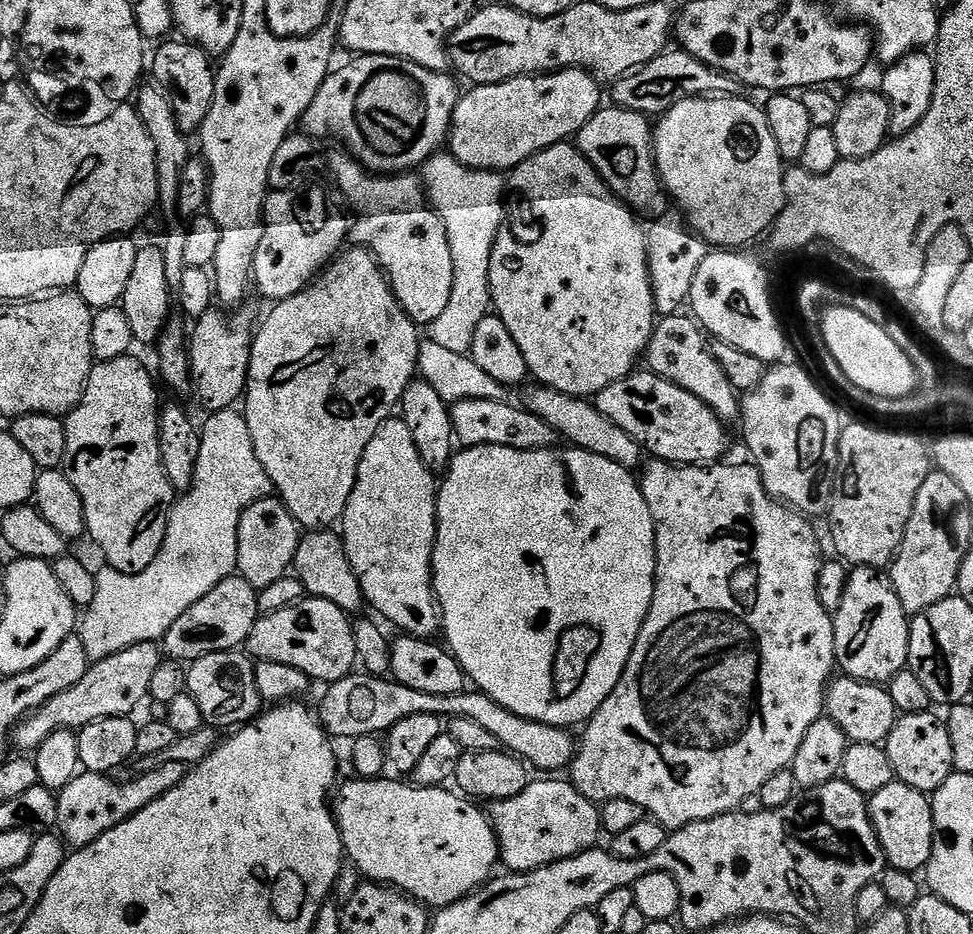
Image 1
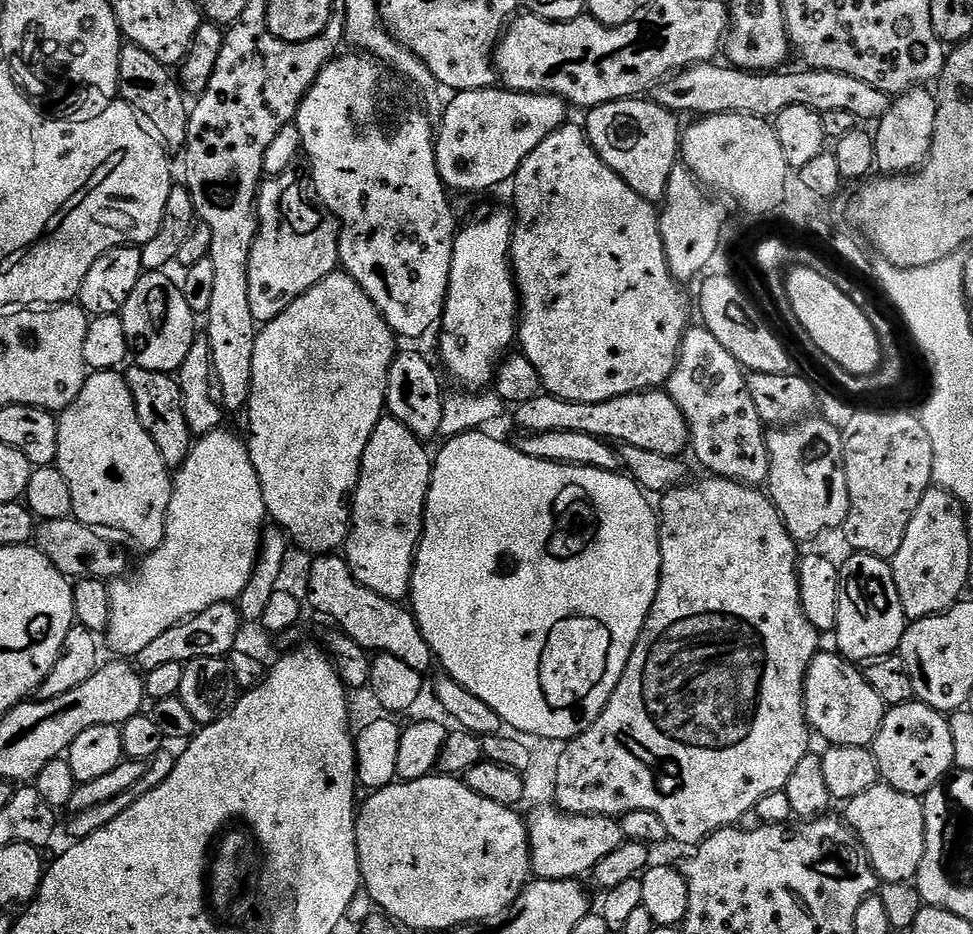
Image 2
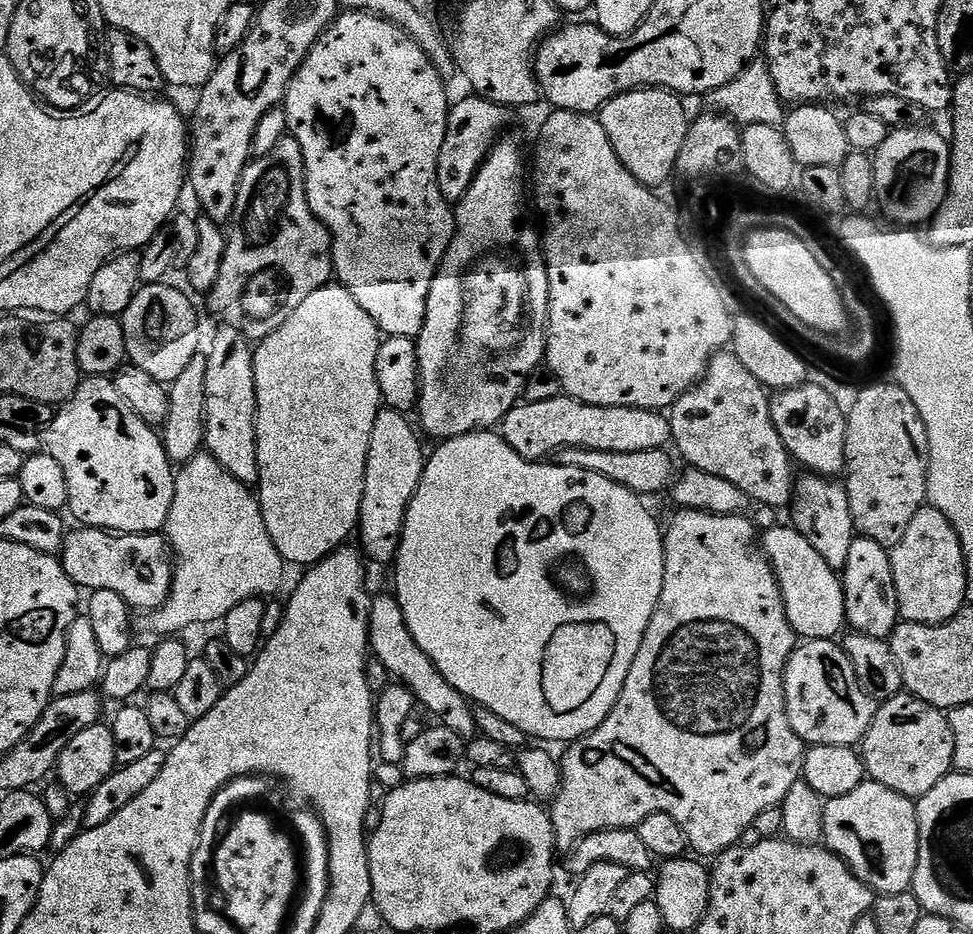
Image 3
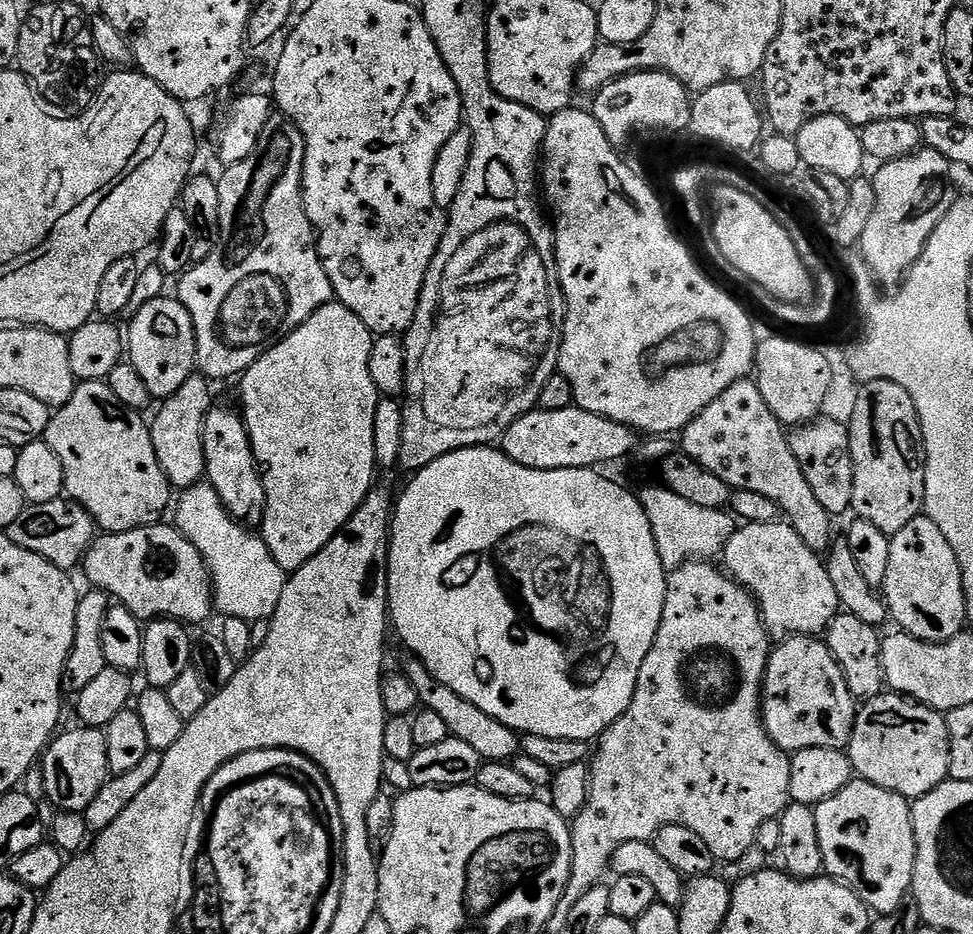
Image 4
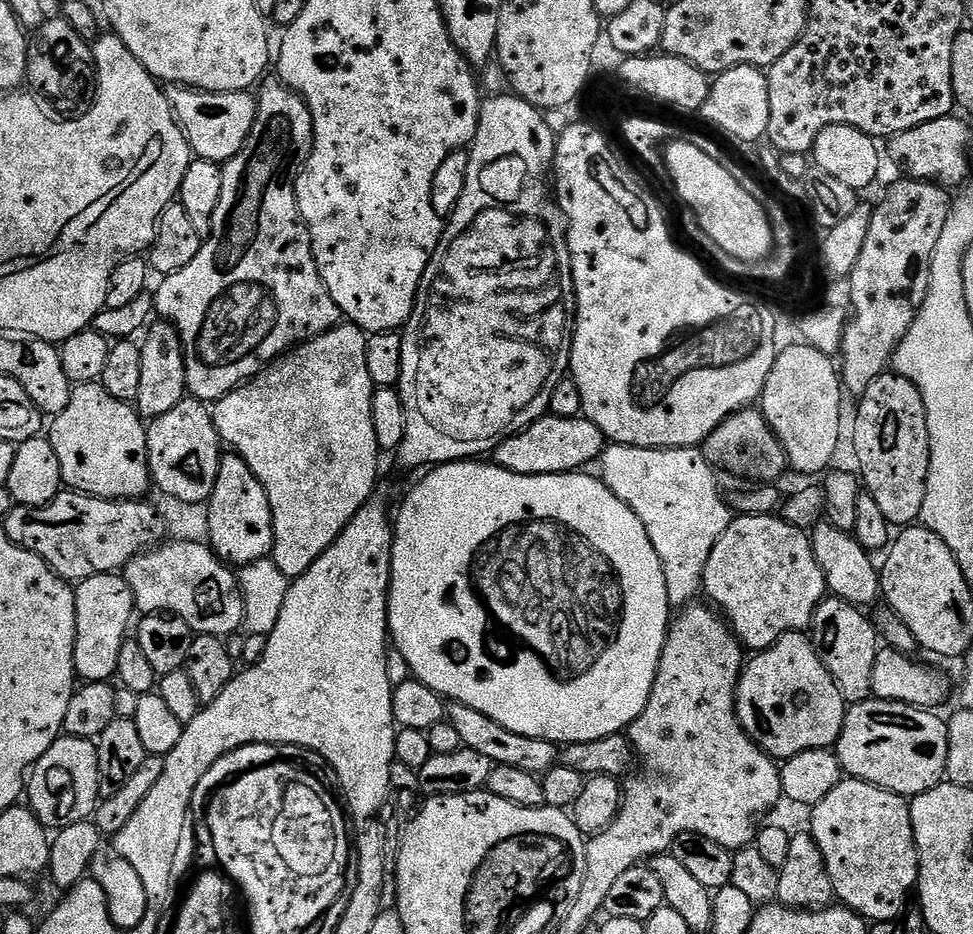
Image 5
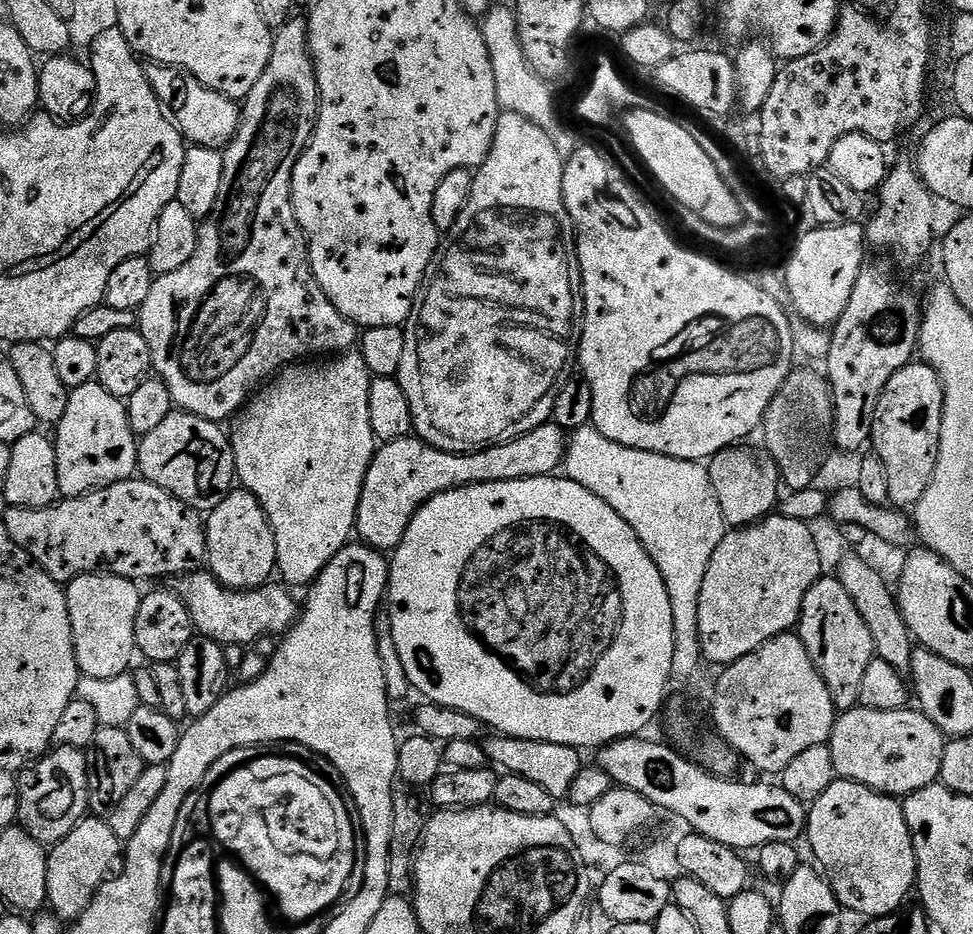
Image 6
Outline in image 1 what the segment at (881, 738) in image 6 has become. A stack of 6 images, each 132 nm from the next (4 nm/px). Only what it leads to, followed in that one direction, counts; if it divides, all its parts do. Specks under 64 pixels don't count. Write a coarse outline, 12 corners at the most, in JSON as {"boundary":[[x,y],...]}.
{"boundary":[[901,715],[886,741],[893,777],[937,792],[954,771],[948,725]]}

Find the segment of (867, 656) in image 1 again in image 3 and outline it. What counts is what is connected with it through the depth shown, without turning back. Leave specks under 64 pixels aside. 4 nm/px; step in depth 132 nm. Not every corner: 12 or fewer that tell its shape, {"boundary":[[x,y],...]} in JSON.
{"boundary":[[857,535],[842,573],[847,627],[901,623],[889,549]]}

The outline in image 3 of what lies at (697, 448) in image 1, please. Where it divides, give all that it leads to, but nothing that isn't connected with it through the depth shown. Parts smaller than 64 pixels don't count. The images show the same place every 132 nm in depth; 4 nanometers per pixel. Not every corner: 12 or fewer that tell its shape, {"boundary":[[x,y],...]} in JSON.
{"boundary":[[561,394],[519,403],[502,435],[527,460],[664,448],[668,416]]}

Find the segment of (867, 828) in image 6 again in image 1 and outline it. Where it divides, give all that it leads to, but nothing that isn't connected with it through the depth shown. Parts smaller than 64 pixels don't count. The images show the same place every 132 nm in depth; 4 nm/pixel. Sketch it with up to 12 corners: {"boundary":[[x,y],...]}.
{"boundary":[[900,780],[870,797],[885,861],[927,869],[936,833],[929,793]]}

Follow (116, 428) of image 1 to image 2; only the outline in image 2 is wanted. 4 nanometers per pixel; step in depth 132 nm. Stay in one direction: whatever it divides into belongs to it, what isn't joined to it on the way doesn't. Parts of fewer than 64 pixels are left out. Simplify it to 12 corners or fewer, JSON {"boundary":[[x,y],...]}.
{"boundary":[[119,371],[59,413],[72,516],[145,553],[173,477]]}

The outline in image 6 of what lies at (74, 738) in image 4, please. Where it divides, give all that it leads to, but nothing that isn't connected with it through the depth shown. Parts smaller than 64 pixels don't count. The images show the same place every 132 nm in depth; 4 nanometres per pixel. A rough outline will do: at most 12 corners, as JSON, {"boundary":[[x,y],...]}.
{"boundary":[[53,747],[20,773],[19,823],[45,846],[89,815],[88,757]]}

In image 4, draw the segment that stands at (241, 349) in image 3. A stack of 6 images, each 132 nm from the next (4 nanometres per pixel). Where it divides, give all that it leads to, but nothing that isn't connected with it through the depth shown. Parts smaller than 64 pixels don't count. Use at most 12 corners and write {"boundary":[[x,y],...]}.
{"boundary":[[214,406],[204,474],[245,528],[264,522],[266,490],[244,417]]}

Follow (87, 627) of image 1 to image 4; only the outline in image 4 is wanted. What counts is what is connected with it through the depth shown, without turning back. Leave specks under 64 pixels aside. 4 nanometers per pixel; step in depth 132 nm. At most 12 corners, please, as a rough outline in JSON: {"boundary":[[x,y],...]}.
{"boundary":[[201,482],[175,528],[202,554],[215,611],[271,620],[286,573]]}

